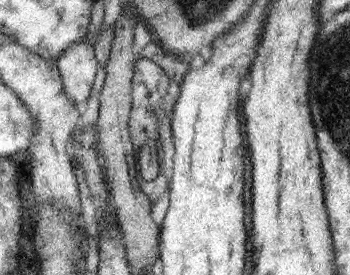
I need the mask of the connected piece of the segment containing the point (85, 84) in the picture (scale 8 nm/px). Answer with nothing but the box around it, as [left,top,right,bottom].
[56,36,99,106]

